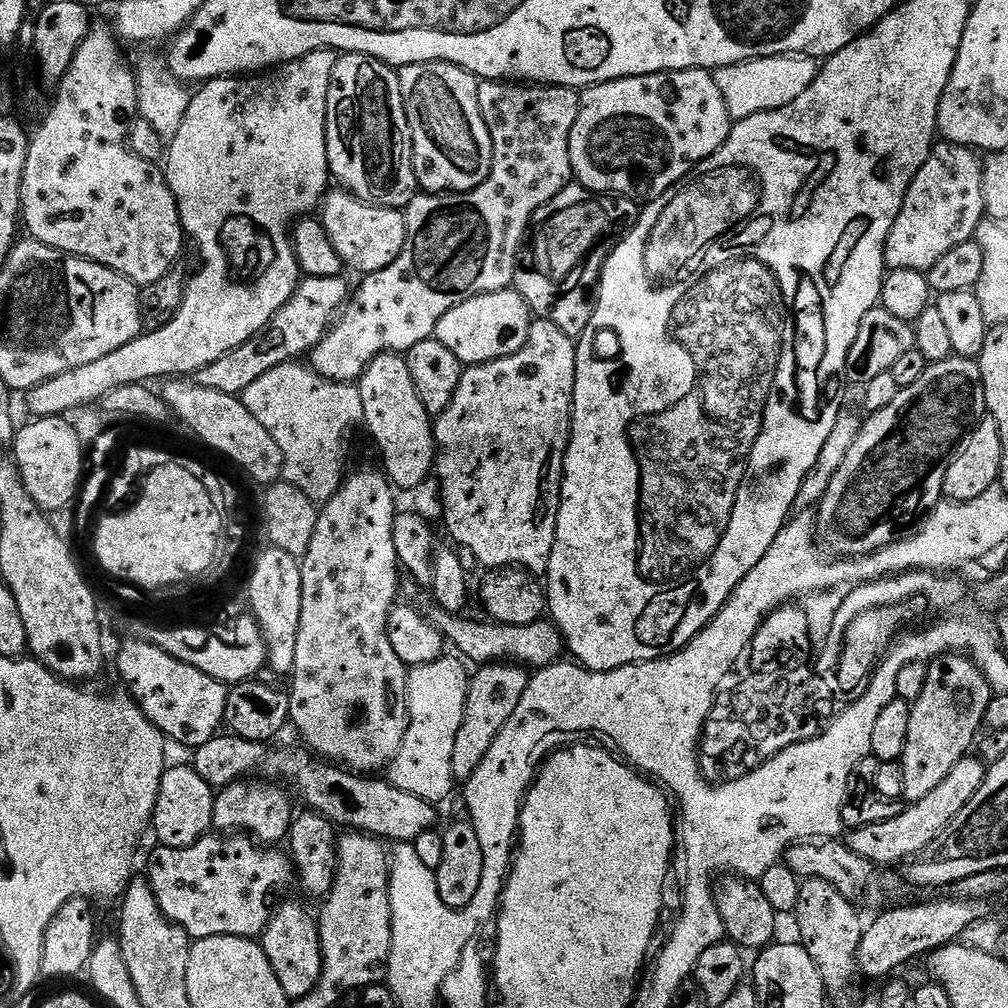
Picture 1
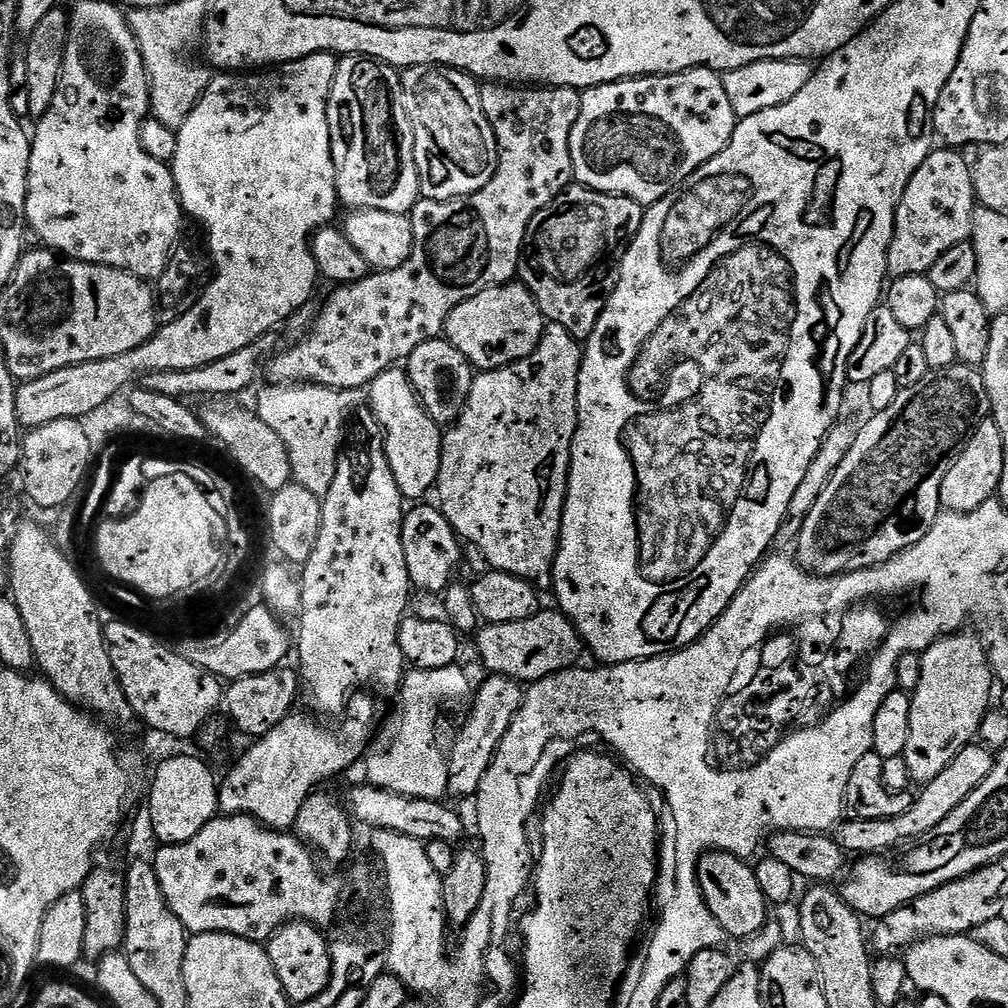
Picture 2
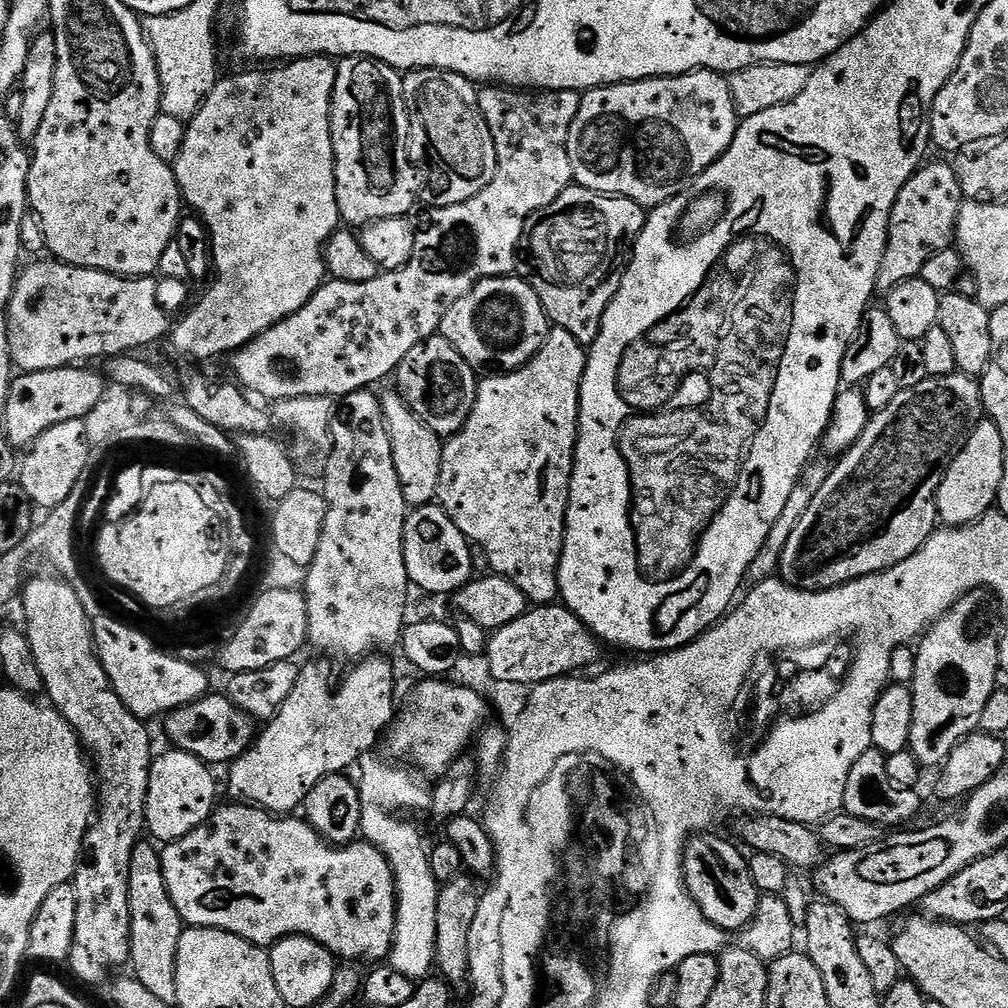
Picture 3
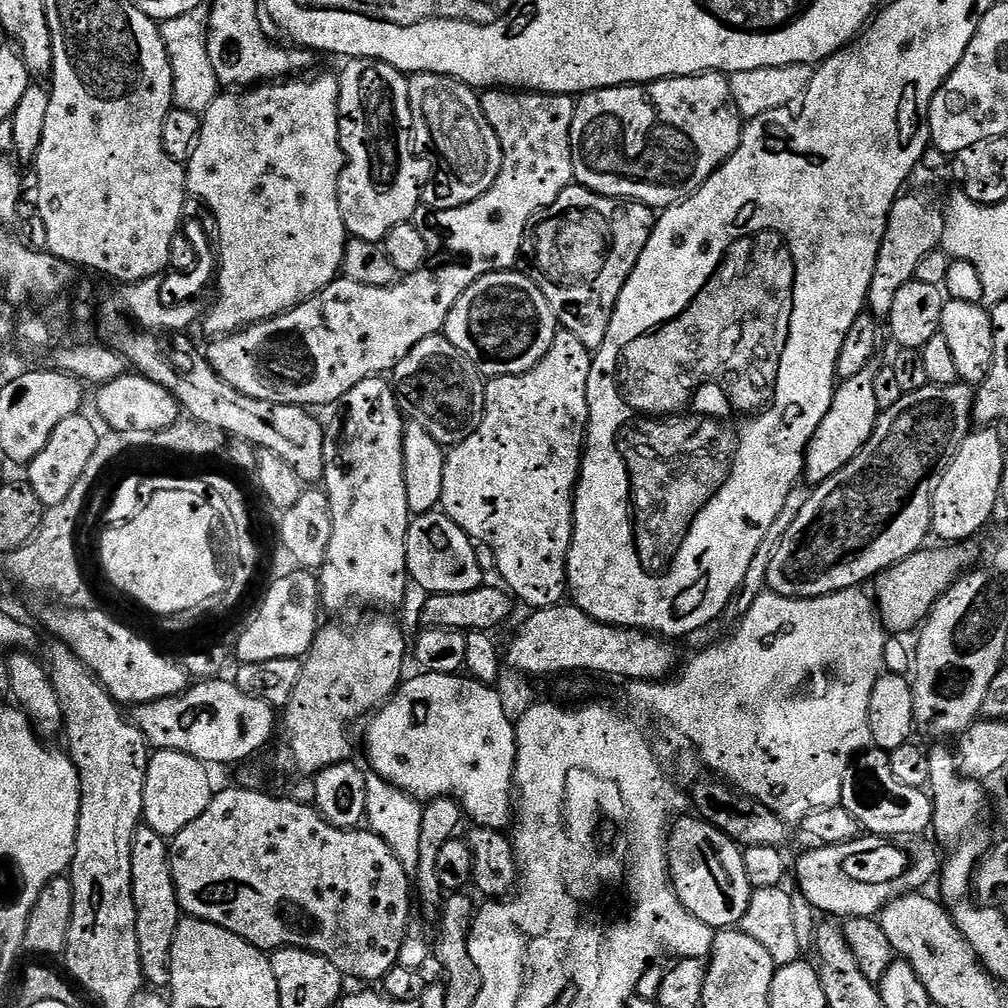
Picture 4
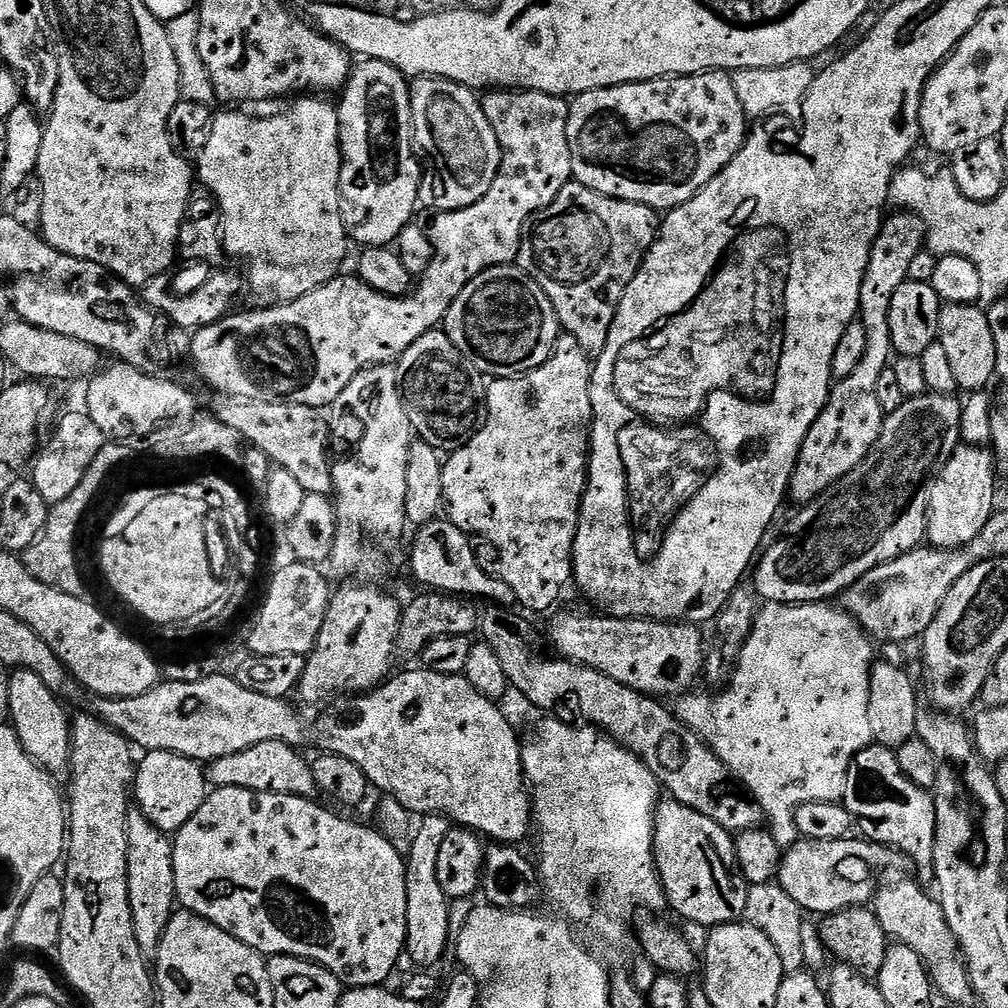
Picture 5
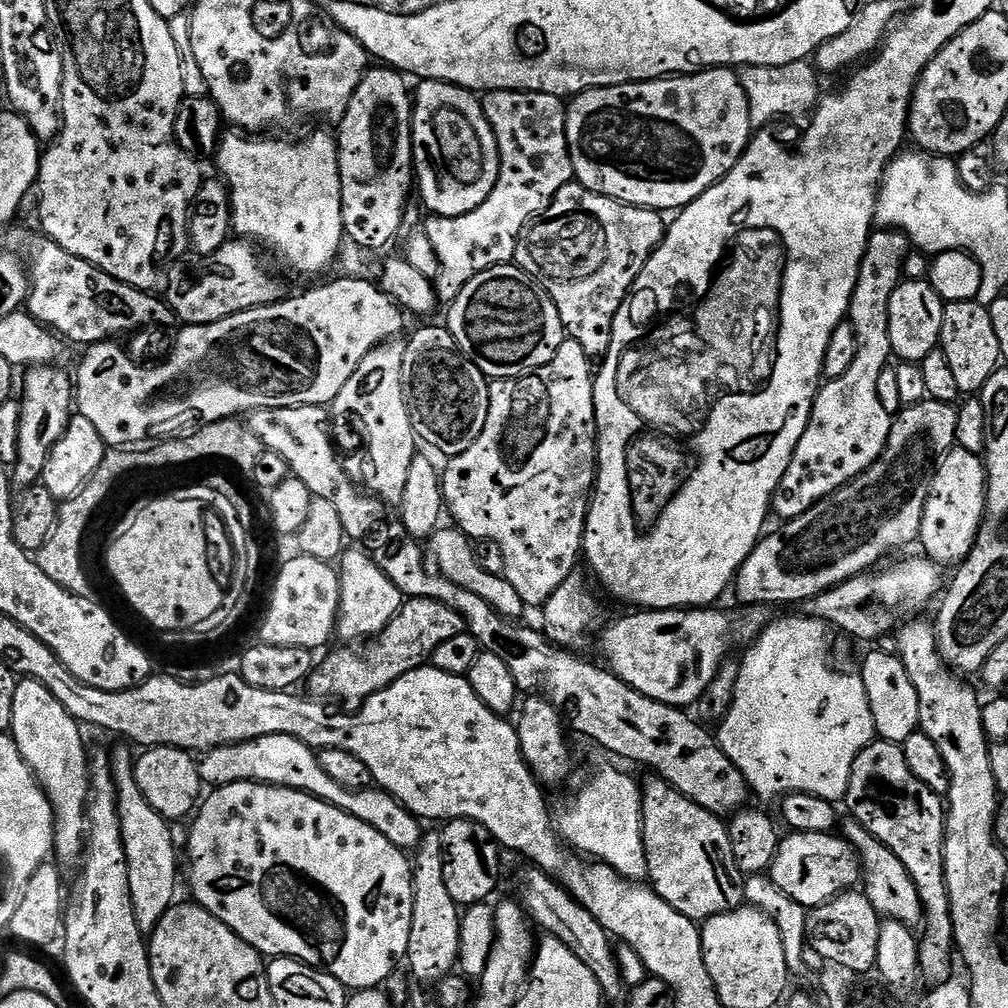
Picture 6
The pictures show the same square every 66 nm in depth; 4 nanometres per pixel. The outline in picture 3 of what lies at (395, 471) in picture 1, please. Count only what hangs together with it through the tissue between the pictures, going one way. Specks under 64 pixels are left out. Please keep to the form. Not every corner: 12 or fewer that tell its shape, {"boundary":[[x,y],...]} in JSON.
{"boundary":[[399,392],[380,396],[409,509],[437,499],[444,444]]}

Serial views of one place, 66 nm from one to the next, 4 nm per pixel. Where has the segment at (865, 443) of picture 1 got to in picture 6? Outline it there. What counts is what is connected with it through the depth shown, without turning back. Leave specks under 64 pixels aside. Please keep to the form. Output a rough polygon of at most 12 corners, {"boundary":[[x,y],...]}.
{"boundary":[[957,409],[893,419],[858,478],[765,535],[744,606],[803,605],[915,545]]}

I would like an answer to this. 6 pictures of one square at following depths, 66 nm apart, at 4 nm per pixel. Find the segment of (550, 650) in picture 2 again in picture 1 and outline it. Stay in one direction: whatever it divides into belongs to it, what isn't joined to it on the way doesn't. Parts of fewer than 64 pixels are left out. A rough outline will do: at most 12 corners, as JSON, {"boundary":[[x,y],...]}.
{"boundary":[[415,582],[402,592],[465,661],[539,670],[565,655],[547,619],[479,624],[442,610]]}

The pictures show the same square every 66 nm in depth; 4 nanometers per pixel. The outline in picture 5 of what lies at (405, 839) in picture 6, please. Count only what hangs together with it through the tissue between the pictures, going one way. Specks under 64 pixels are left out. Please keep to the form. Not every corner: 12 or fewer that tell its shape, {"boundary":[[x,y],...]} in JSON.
{"boundary":[[258,742],[206,768],[213,789],[316,800],[309,757]]}

